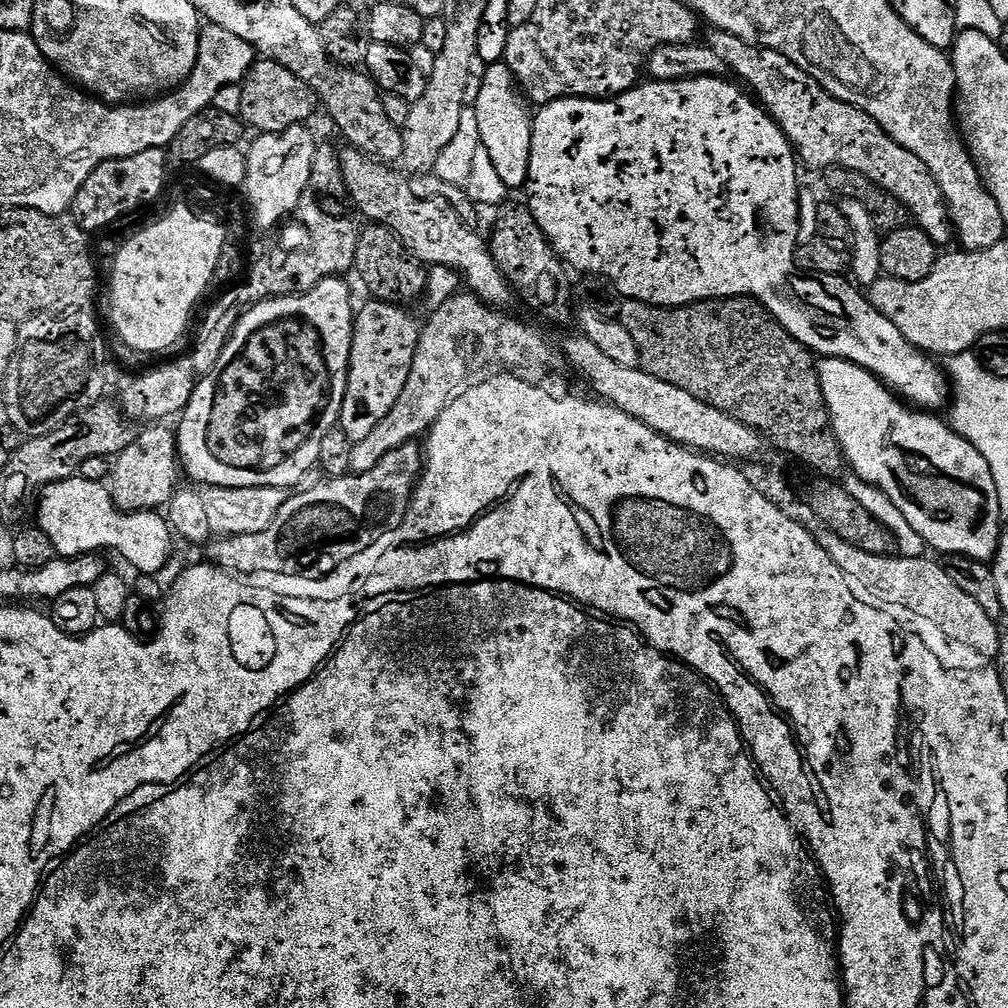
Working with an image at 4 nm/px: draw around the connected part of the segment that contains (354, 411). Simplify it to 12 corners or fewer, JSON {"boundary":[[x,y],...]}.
{"boundary":[[357,311],[340,427],[362,441],[405,389],[421,323]]}

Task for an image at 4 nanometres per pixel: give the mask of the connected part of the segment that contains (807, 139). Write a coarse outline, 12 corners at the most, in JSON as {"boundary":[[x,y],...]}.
{"boundary":[[715,29],[706,43],[806,167],[854,170],[938,246],[929,167],[796,63]]}

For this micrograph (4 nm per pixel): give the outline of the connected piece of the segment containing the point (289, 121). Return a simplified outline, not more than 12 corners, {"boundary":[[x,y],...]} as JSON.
{"boundary":[[257,59],[239,119],[260,134],[307,125],[318,97],[274,60]]}

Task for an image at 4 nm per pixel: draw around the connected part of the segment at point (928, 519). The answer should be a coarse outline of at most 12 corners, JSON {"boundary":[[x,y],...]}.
{"boundary":[[843,355],[816,373],[847,467],[929,549],[991,561],[990,466]]}

